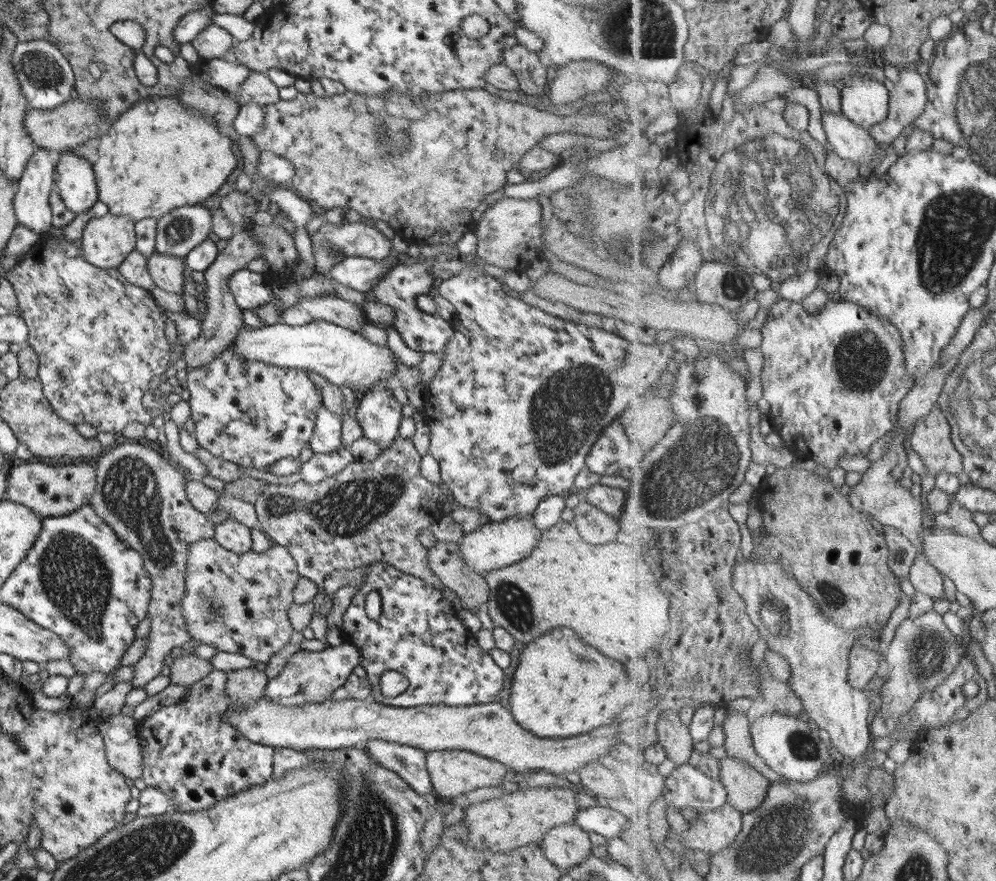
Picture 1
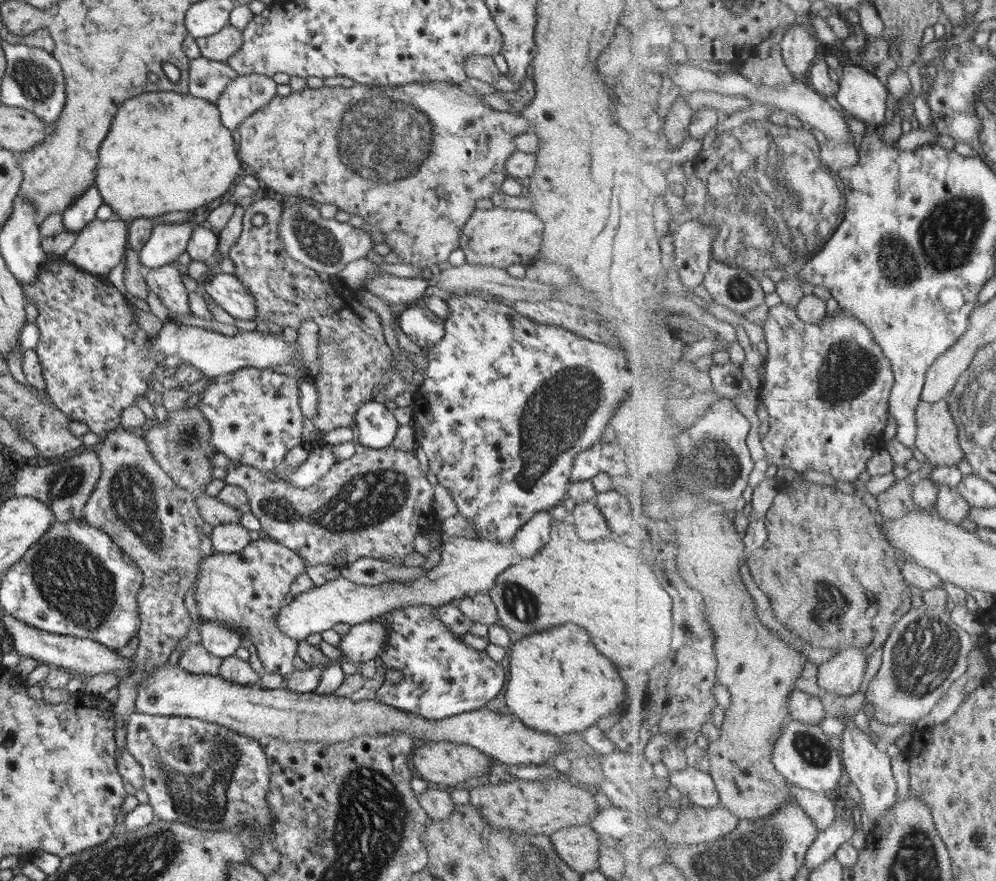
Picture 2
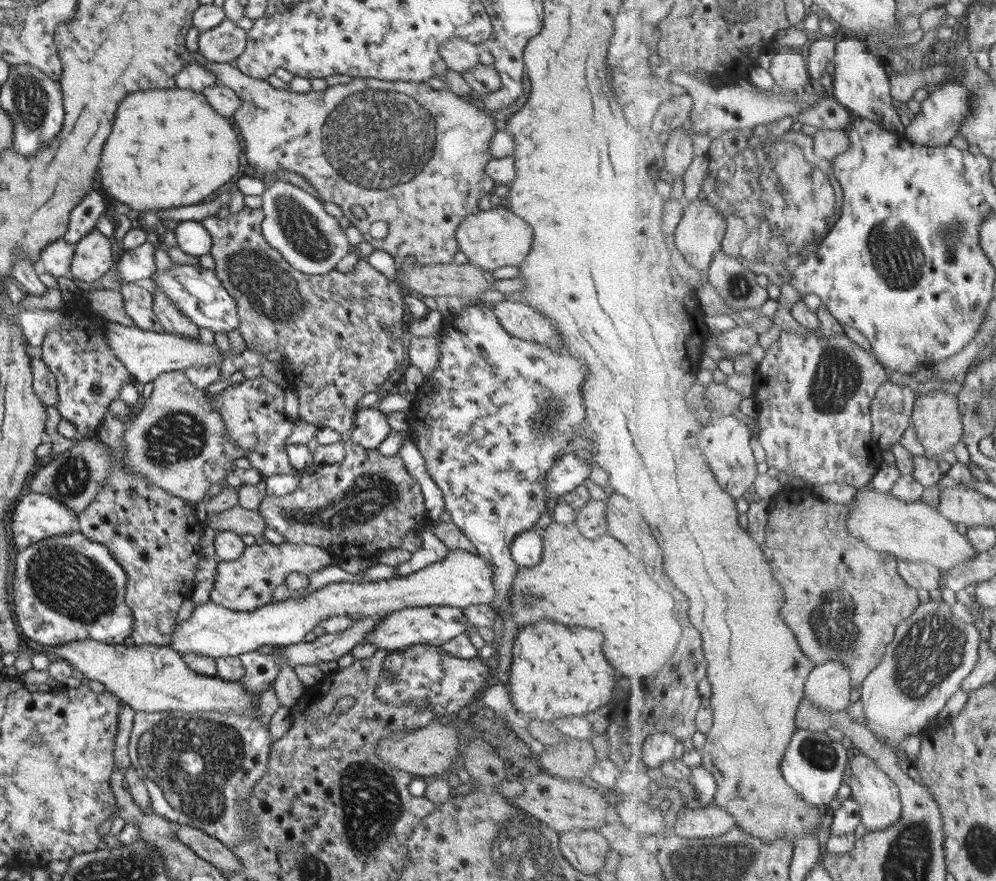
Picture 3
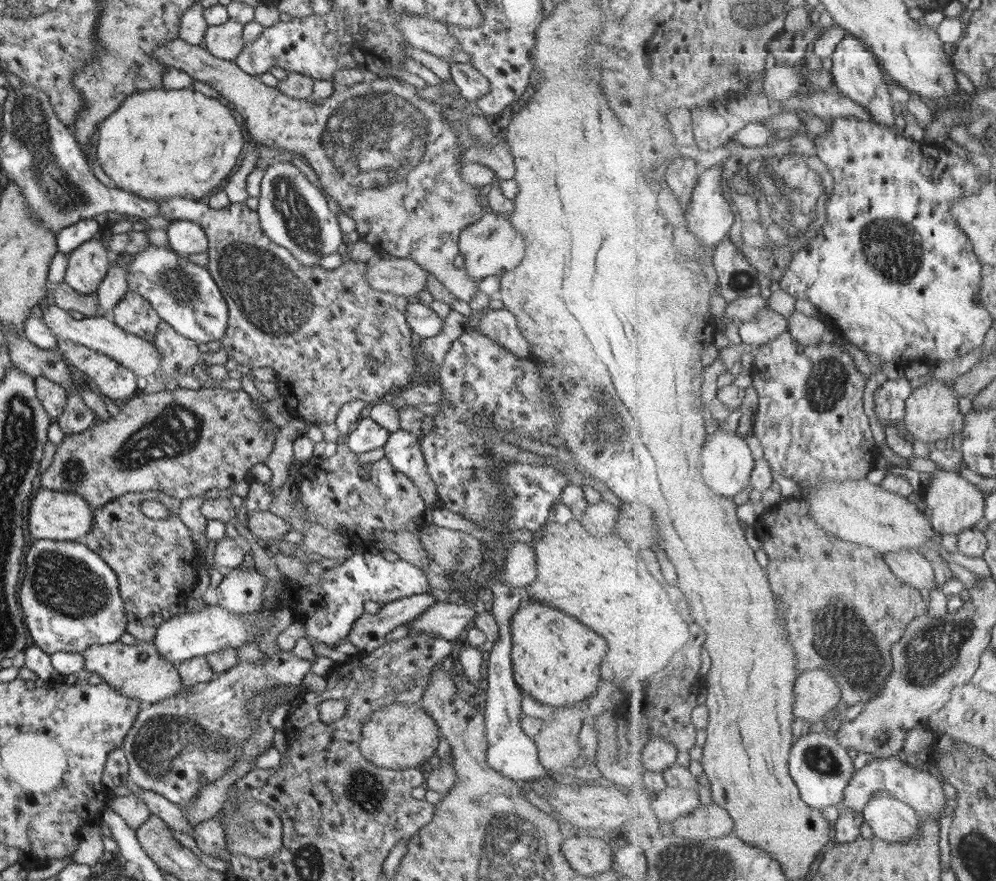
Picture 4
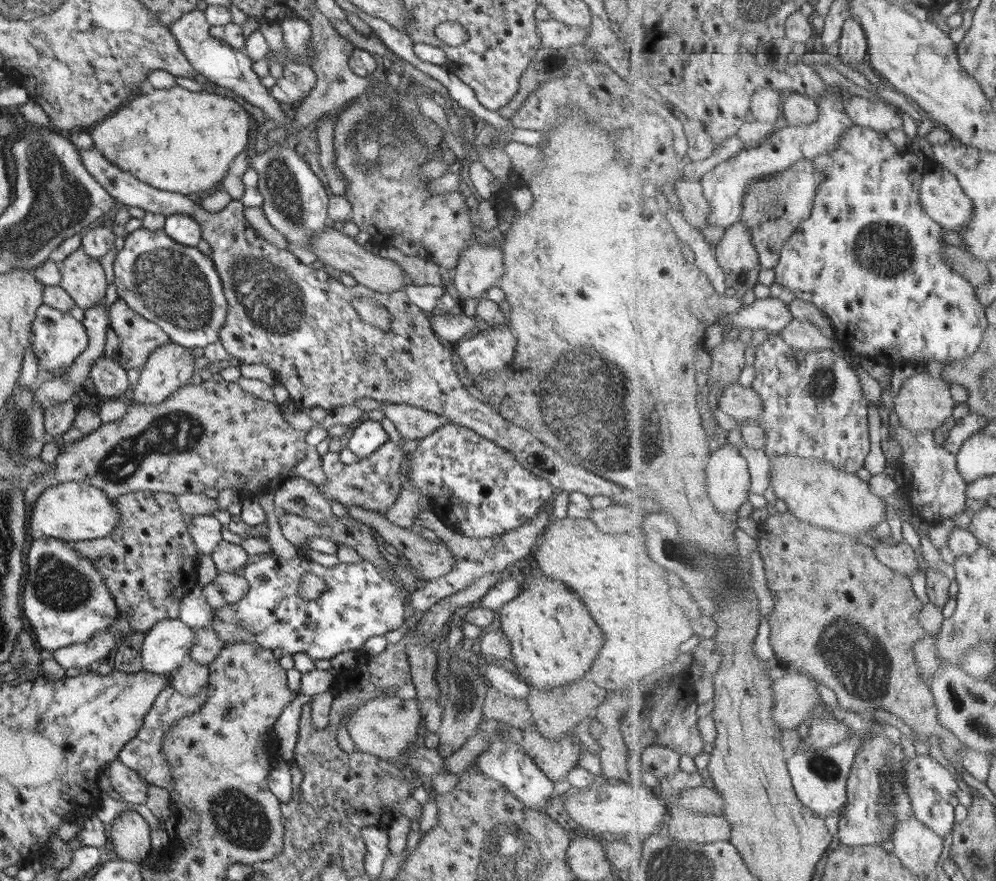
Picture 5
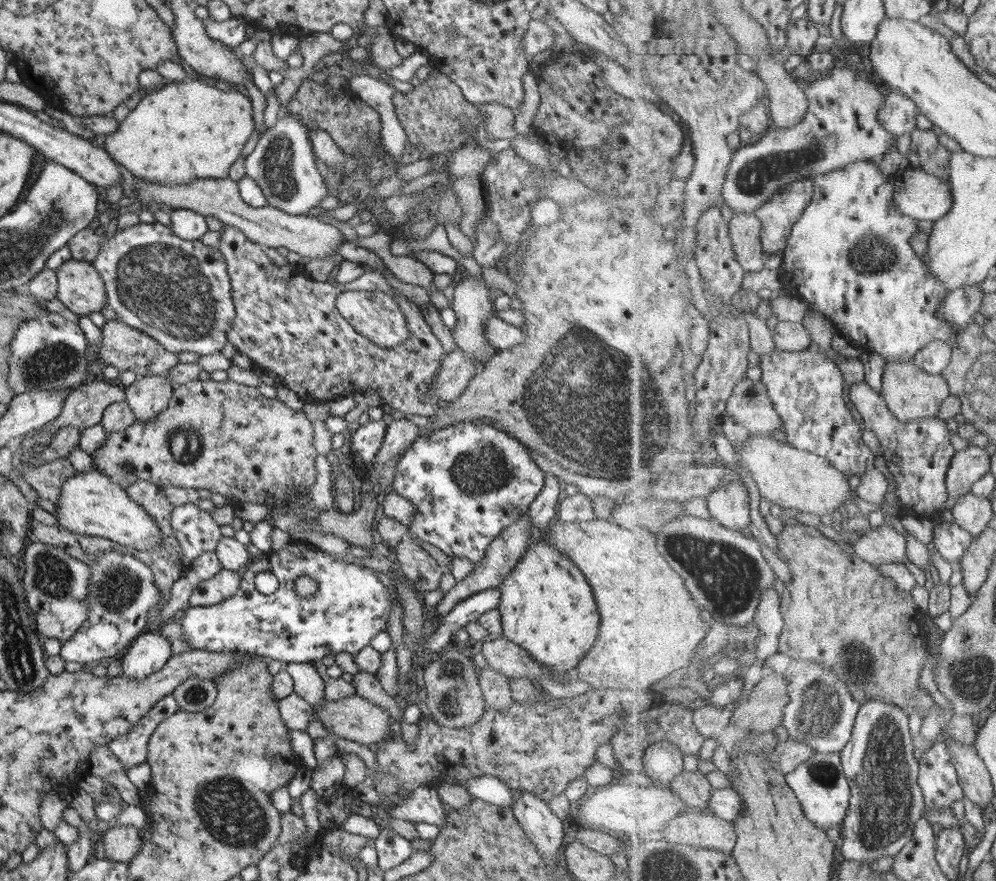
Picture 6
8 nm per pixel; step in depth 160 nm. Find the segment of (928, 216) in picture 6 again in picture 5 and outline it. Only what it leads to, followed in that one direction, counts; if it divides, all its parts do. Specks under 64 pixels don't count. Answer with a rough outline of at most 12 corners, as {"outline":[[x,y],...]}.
{"outline":[[937,165],[924,175],[923,210],[962,232],[975,211],[958,176]]}

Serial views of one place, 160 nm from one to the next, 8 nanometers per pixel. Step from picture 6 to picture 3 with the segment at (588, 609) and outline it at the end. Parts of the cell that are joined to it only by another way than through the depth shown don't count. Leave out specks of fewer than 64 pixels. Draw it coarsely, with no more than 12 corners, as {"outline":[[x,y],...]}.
{"outline":[[519,628],[507,690],[553,725],[618,701],[599,632]]}

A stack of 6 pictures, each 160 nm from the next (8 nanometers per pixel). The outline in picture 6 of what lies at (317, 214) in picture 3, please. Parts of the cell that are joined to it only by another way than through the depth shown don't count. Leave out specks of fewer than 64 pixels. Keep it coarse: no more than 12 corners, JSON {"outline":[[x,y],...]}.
{"outline":[[281,112],[244,158],[267,207],[307,215],[328,196],[307,127]]}

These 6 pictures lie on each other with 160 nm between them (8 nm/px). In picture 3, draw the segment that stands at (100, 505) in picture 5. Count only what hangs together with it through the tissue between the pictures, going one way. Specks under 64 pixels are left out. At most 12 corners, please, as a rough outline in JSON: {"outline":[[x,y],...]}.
{"outline":[[46,494],[21,495],[10,510],[16,553],[73,533],[70,508]]}

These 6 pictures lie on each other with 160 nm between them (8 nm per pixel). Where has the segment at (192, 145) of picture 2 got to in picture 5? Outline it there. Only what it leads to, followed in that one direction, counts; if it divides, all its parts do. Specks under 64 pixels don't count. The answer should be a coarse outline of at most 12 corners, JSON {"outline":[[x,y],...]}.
{"outline":[[148,89],[91,130],[159,191],[215,187],[247,144],[243,106]]}

